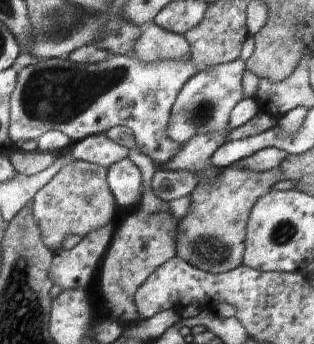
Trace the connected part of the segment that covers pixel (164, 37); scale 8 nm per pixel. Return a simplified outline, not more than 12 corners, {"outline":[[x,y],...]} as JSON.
{"outline":[[151,23],[137,39],[141,61],[191,60],[183,35]]}

